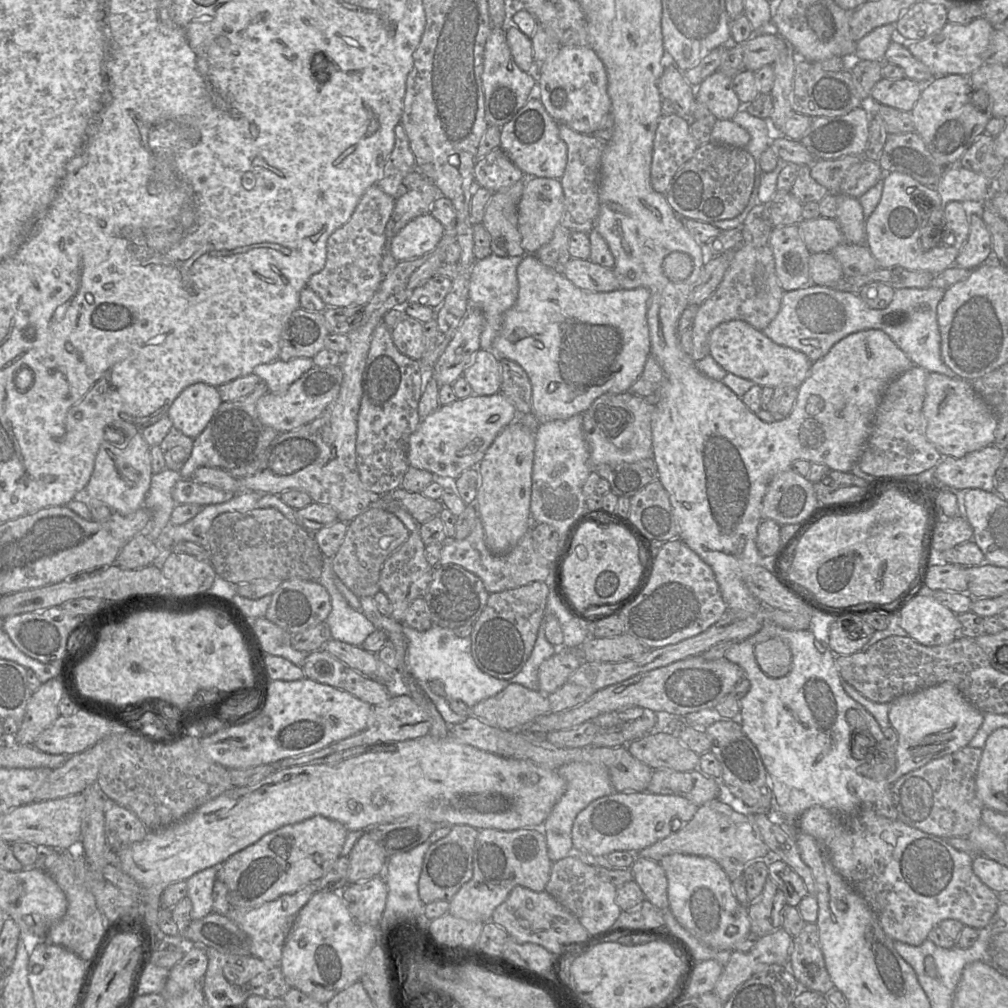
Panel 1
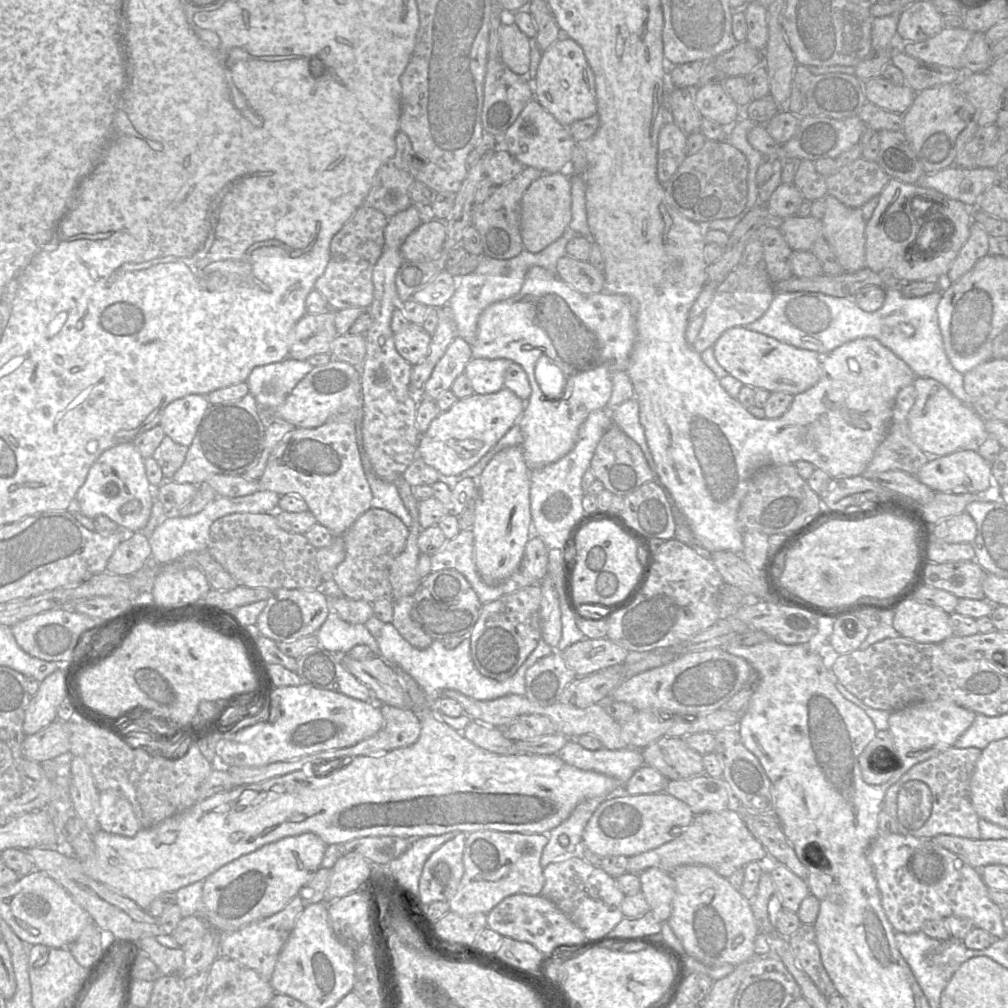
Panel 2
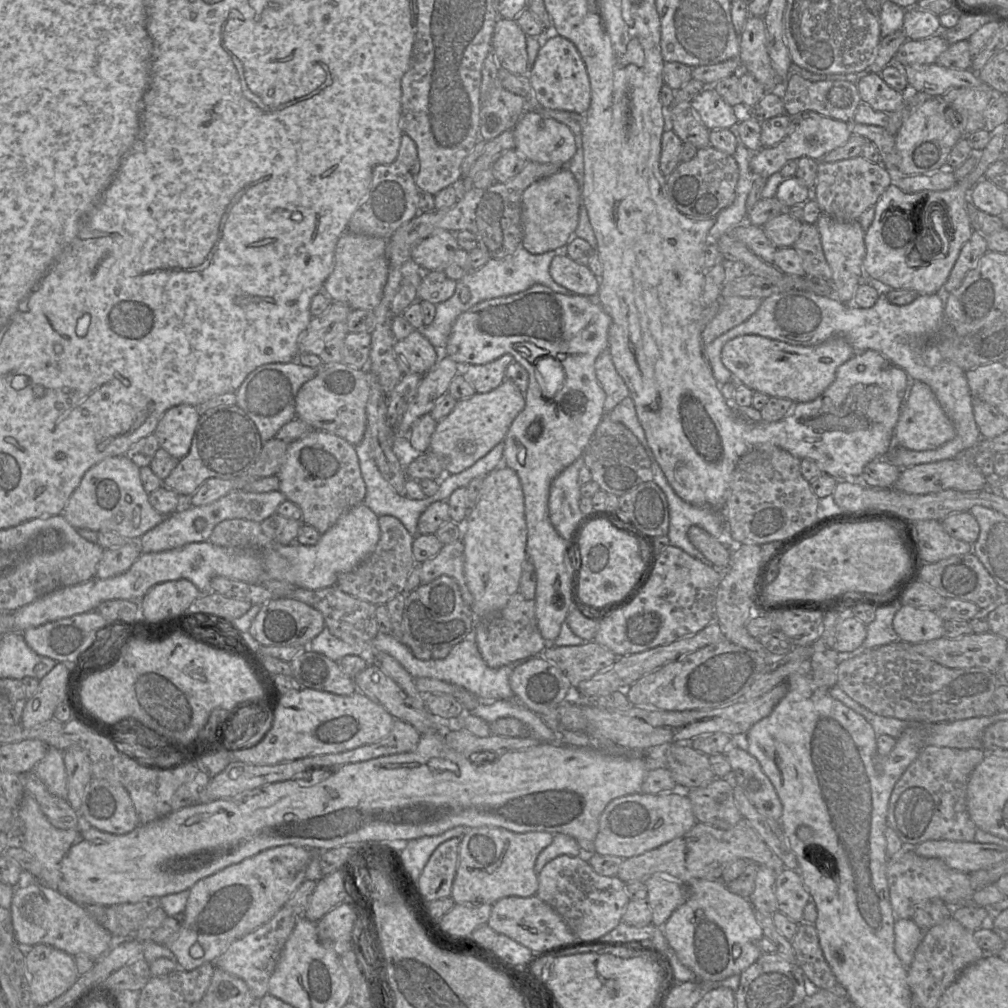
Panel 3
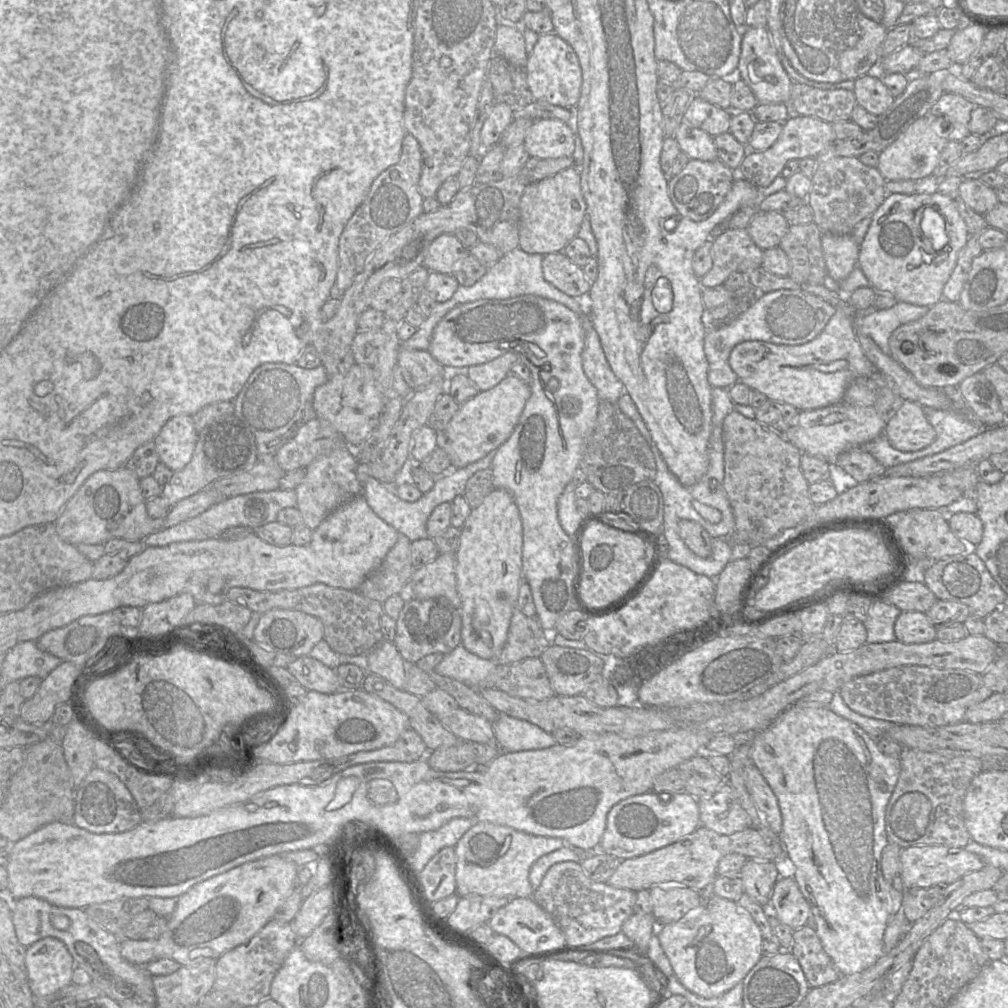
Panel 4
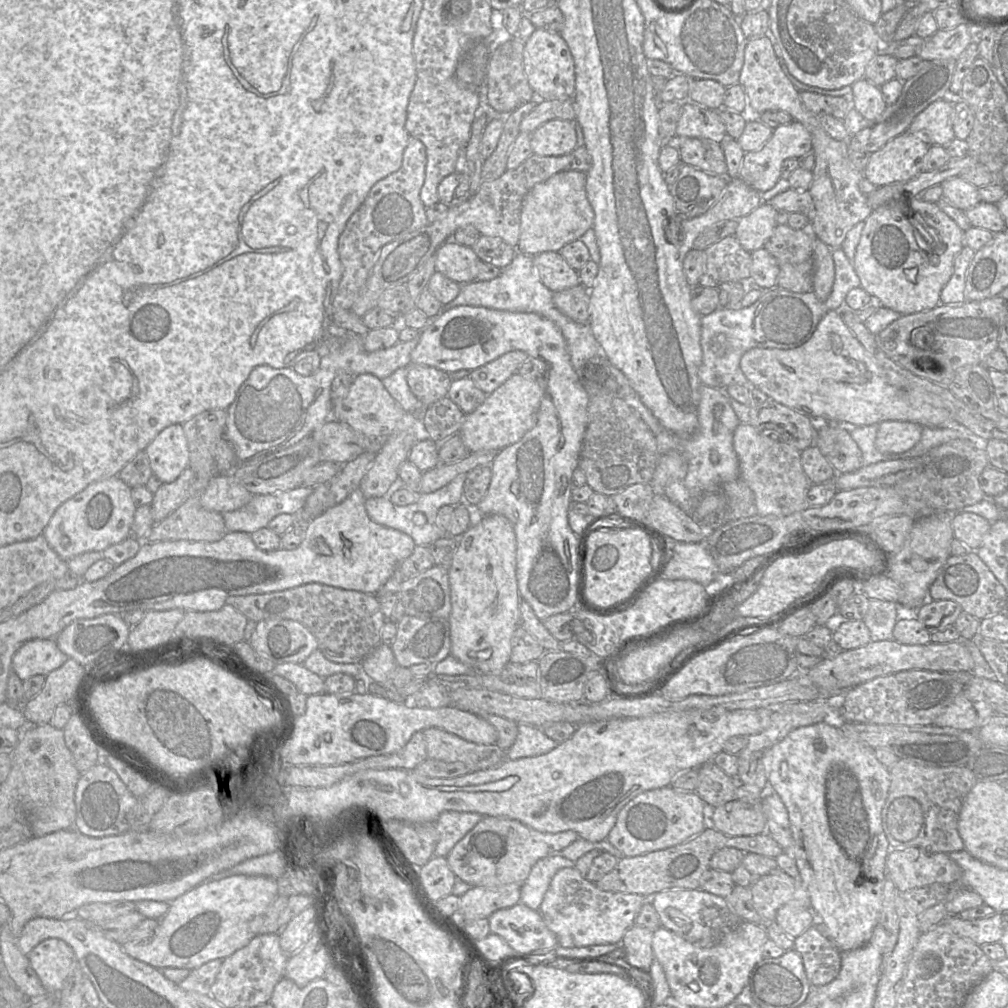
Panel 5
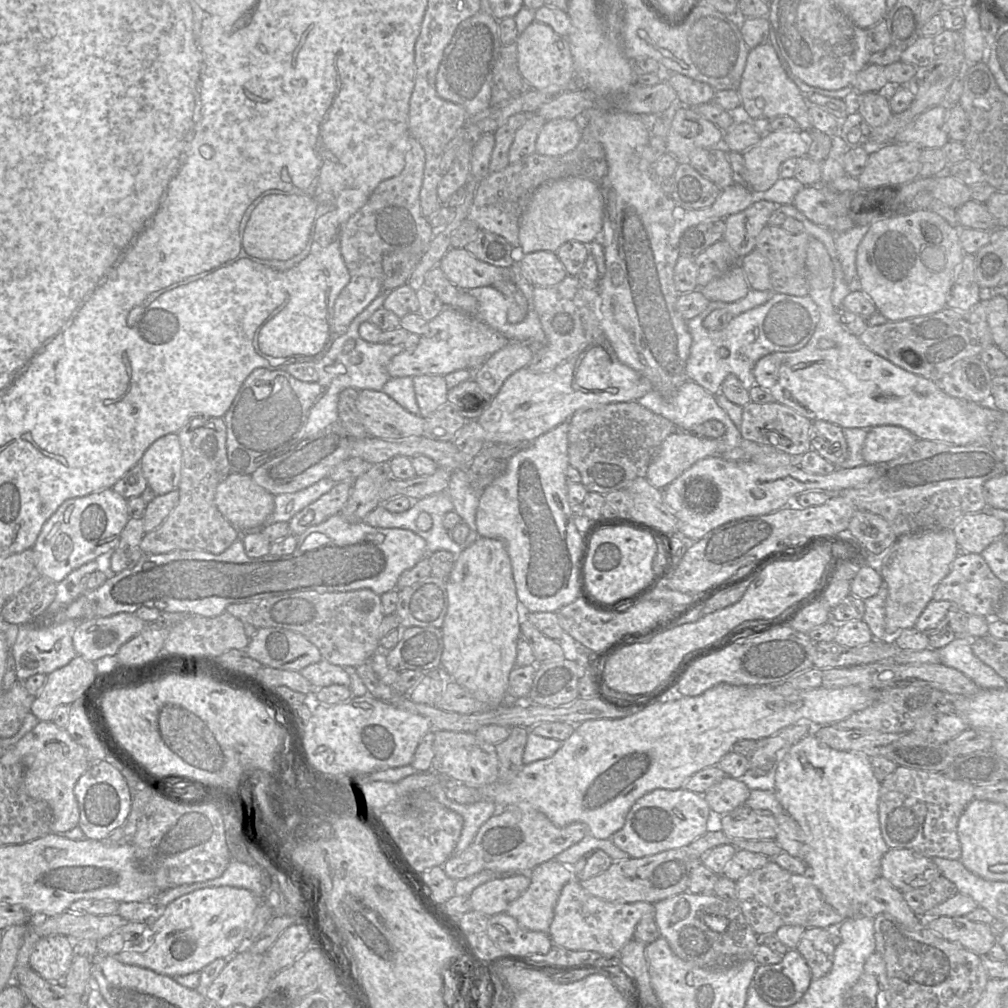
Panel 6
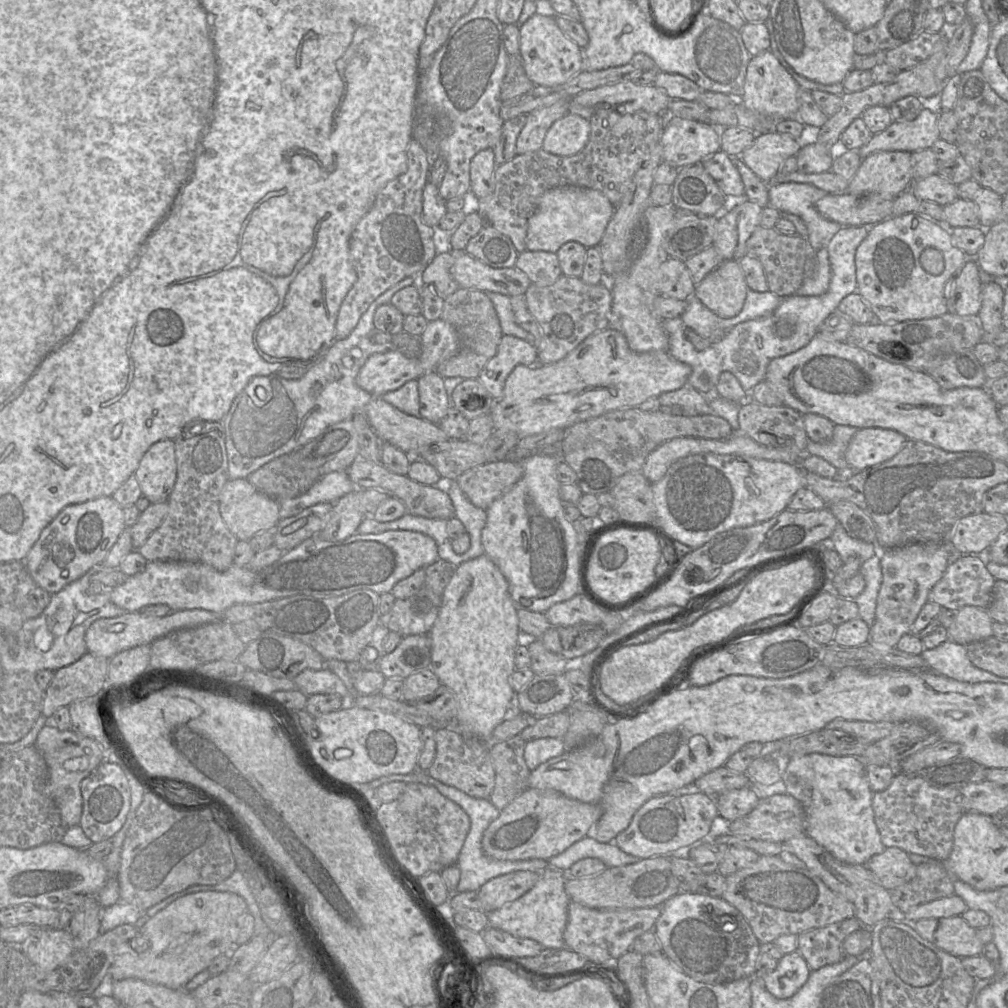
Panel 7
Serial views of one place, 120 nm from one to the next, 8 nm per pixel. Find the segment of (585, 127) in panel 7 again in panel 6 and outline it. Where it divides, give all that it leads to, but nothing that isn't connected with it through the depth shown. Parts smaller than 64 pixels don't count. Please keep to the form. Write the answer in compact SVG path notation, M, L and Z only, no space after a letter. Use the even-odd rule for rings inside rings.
M552 119L541 128L535 151L545 156L563 156L575 149L581 137L582 131L574 119Z

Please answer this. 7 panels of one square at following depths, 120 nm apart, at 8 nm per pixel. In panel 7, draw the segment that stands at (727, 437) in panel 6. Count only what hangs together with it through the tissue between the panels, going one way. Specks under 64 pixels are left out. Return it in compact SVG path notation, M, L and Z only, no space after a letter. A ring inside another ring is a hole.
M688 383L678 390L659 395L657 400L661 407L680 406L683 416L713 414L709 399Z

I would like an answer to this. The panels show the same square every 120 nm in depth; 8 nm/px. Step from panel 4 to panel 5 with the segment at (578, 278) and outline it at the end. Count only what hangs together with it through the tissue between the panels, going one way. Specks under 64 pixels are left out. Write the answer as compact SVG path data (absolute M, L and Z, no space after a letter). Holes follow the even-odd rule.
M546 251L532 257L542 283L552 292L579 285L579 272L569 266L559 252Z

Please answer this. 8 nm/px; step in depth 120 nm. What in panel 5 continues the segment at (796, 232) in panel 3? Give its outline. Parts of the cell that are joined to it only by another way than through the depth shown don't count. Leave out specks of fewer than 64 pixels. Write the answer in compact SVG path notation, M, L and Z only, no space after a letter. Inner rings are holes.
M762 202L755 210L738 220L735 237L750 253L764 246L777 226L777 211L772 205Z

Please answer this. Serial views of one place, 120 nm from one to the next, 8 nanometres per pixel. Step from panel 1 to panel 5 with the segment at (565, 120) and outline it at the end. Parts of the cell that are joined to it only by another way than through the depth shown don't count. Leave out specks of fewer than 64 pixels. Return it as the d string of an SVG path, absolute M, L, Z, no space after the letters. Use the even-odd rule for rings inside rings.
M536 28L524 44L523 68L535 98L556 100L573 98L575 93L575 66L565 40L557 32Z

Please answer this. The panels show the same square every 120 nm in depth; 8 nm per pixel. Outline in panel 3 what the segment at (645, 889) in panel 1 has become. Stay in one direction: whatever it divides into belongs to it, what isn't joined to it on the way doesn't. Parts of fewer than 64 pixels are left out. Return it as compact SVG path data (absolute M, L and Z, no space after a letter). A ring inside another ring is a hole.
M652 875L644 883L652 911L652 924L663 927L674 910L687 900L687 885L671 875Z

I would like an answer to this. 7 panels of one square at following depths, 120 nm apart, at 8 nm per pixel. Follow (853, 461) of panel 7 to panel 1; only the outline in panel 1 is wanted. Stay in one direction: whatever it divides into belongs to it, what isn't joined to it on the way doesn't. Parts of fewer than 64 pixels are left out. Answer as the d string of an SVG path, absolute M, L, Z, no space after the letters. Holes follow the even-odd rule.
M929 373L923 415L926 419L926 437L943 457L961 458L967 453L994 444L999 416L975 392L968 380Z

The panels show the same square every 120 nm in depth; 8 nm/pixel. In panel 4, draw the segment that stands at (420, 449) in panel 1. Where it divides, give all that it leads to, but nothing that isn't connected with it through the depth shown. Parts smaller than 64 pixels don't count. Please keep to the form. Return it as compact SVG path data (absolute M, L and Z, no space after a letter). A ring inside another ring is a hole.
M510 373L495 387L480 391L460 405L442 434L442 447L453 468L465 467L496 451L512 434L527 400L530 385Z

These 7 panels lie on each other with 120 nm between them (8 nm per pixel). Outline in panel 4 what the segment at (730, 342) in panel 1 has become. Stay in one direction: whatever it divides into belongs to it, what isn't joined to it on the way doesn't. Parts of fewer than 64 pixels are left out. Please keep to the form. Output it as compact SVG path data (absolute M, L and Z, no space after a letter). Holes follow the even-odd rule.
M836 309L823 331L805 344L785 345L757 340L741 342L732 349L728 359L729 365L738 375L739 381L751 390L763 393L770 400L790 404L799 411L839 403L853 380L859 377L871 377L878 373L861 348L852 319L845 315L842 310Z

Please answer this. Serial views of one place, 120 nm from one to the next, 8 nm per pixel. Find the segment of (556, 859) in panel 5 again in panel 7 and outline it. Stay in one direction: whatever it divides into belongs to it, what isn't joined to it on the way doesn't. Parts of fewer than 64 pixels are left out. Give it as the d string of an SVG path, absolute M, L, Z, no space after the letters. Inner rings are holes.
M548 867L537 883L520 898L505 903L488 915L488 927L497 928L515 937L529 938L540 943L544 948L567 948L563 933L567 923L569 896L565 891L567 873Z

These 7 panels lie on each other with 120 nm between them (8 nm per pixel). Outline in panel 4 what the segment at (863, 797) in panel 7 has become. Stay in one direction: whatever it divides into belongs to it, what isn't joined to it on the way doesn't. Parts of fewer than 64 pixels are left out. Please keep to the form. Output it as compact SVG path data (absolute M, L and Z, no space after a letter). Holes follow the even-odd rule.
M793 704L784 710L768 727L752 734L750 759L778 800L782 816L782 830L779 837L785 853L796 866L794 879L815 917L816 933L825 952L832 959L841 975L854 974L869 968L884 954L883 936L891 918L887 883L881 869L881 855L888 843L885 830L885 811L899 777L899 757L882 753L878 748L877 739L871 737L855 723L835 714L828 707L801 707Z

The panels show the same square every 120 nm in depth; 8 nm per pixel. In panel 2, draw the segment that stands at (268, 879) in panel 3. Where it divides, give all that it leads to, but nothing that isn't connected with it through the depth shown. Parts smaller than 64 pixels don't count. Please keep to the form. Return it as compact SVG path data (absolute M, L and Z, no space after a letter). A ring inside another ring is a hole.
M312 832L288 836L242 855L210 874L203 881L202 891L202 904L210 923L210 930L205 935L191 939L180 946L184 952L184 965L181 973L173 974L192 976L203 970L208 970L220 956L221 933L239 930L252 922L270 917L283 910L321 868L327 846L328 844L323 839Z

